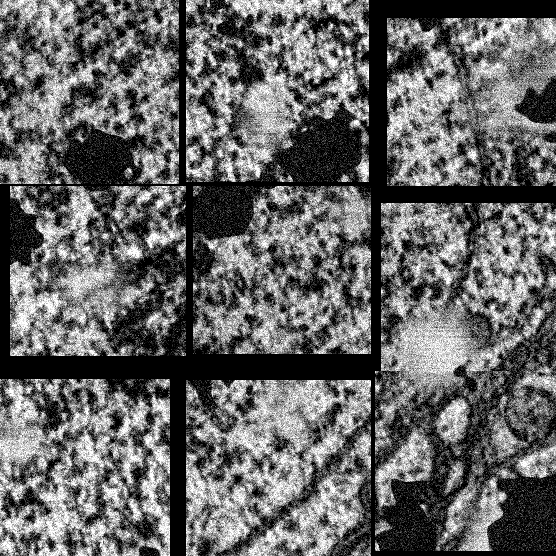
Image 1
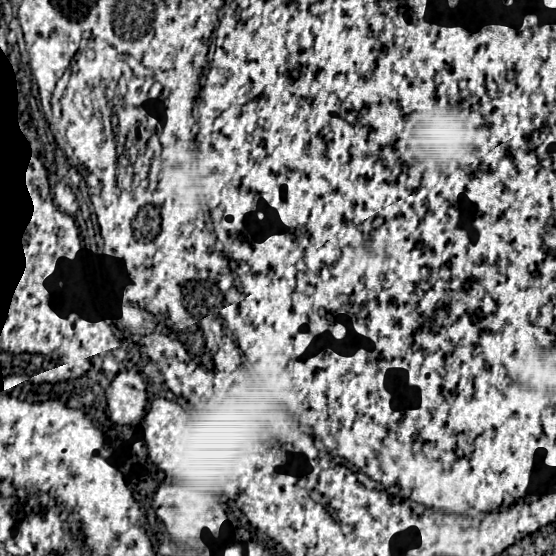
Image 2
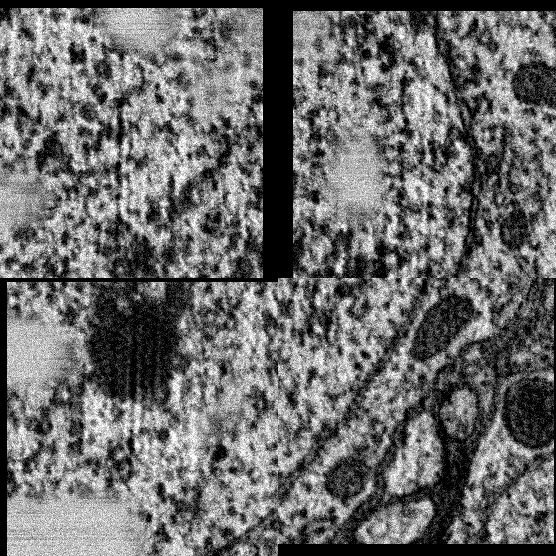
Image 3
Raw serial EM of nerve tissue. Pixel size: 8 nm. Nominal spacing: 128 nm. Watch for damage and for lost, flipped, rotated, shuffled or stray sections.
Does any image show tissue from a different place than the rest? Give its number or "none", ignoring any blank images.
none

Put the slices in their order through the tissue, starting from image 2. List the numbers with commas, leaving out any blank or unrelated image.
2, 3, 1

